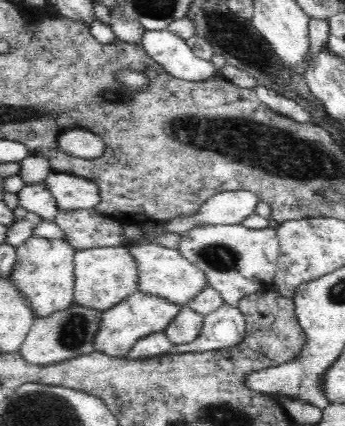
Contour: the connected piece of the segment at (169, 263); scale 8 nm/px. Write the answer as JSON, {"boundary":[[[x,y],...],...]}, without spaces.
{"boundary":[[[159,243],[133,244],[129,247],[139,267],[139,291],[147,295],[157,295],[179,306],[186,305],[206,286],[205,273],[189,262],[179,249],[172,249]]]}

